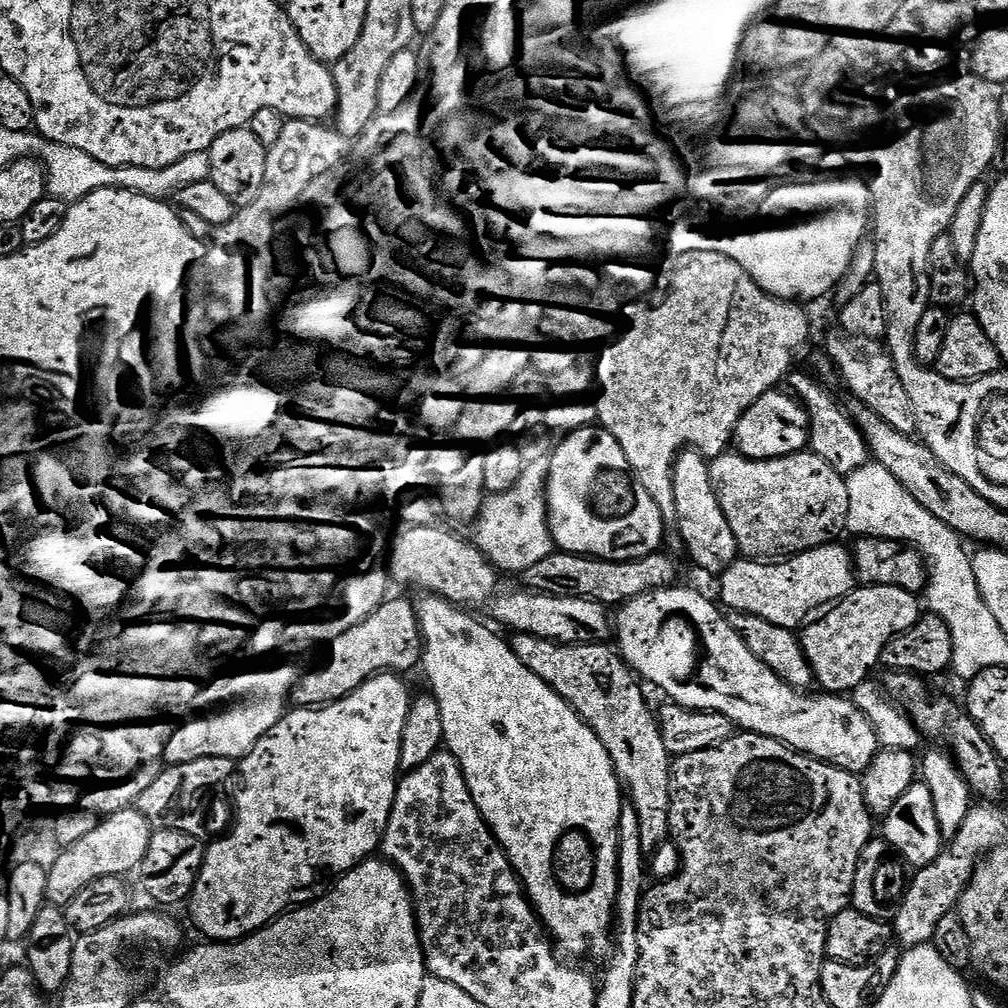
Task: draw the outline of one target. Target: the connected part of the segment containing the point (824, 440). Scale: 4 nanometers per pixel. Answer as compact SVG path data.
M799 370L793 371L786 380L787 391L804 405L808 415L810 451L818 458L825 460L839 476L847 478L854 470L858 470L864 464L869 463L868 444L842 404L839 404L824 389L827 387L815 375L812 376L807 376L806 373L799 372Z

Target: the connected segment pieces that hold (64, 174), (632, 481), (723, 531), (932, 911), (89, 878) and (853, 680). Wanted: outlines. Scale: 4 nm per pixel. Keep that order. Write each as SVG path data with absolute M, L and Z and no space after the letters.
M54 144L51 145L50 151L52 151L50 192L57 200L65 202L78 201L84 196L89 196L91 192L103 188L124 188L128 192L137 192L143 196L168 198L182 186L190 186L190 182L207 180L210 174L207 152L190 154L165 168L111 168L90 158L90 154L82 154L82 150L74 150L70 146Z
M599 426L579 428L576 433L565 435L561 440L564 441L562 441L561 444L559 441L558 450L553 451L550 456L550 483L547 491L550 501L550 527L553 541L558 542L561 549L570 551L576 556L595 556L597 558L607 558L610 560L631 560L633 558L648 556L652 552L657 551L657 549L663 545L660 543L664 540L666 525L662 514L654 506L654 502L649 500L646 490L642 490L642 486L636 481L636 477L633 476L630 462L624 460L622 446L618 446L615 438L610 436L606 429Z
M685 450L676 457L672 467L674 478L674 510L676 511L675 531L680 531L680 540L688 556L712 578L719 578L740 556L740 547L722 514L718 494L710 478L709 461L700 452Z
M992 802L977 803L966 814L966 822L962 822L962 830L947 843L940 857L919 869L911 877L908 891L904 893L904 901L894 921L894 936L904 943L905 949L916 948L919 944L932 944L934 934L938 930L938 922L946 918L959 905L960 895L970 882L977 864L988 855L993 848L1001 847L1000 835L1004 832L1004 816Z
M134 806L115 813L116 824L101 822L93 832L86 834L77 844L67 845L64 853L48 868L48 899L52 906L67 906L71 900L78 898L90 882L98 882L98 878L111 876L127 877L128 872L135 873L139 869L142 858L146 858L146 850L150 850L153 834L151 822Z
M857 586L849 596L833 603L821 620L805 623L798 636L800 646L815 679L824 687L821 689L828 694L848 694L865 683L893 636L910 630L920 620L922 604L916 600L917 593L898 586Z

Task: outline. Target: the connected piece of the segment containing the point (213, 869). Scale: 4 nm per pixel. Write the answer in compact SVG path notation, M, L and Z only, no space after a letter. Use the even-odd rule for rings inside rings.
M379 672L372 676L365 684L358 686L351 696L342 698L324 708L296 708L285 711L285 714L260 741L252 747L252 751L243 757L238 764L238 780L244 783L244 789L236 796L236 825L229 836L216 840L207 845L204 853L204 865L196 879L196 888L190 897L192 904L192 920L200 927L201 937L212 942L235 942L243 940L245 936L268 927L273 920L284 915L293 906L303 906L317 899L316 887L327 876L339 877L341 874L351 872L359 864L373 855L372 852L381 847L384 831L390 818L392 803L396 797L396 785L401 775L400 751L402 750L402 734L406 726L406 718L414 703L413 693L408 693L404 685L405 677L395 672Z

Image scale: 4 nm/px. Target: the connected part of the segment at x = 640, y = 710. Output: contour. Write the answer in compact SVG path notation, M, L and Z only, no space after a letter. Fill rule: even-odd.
M533 636L511 637L514 654L542 682L550 685L598 734L612 759L627 799L638 810L642 850L652 854L669 839L670 782L673 757L669 756L654 712L648 709L641 681L624 662L615 647L608 644L556 644Z

